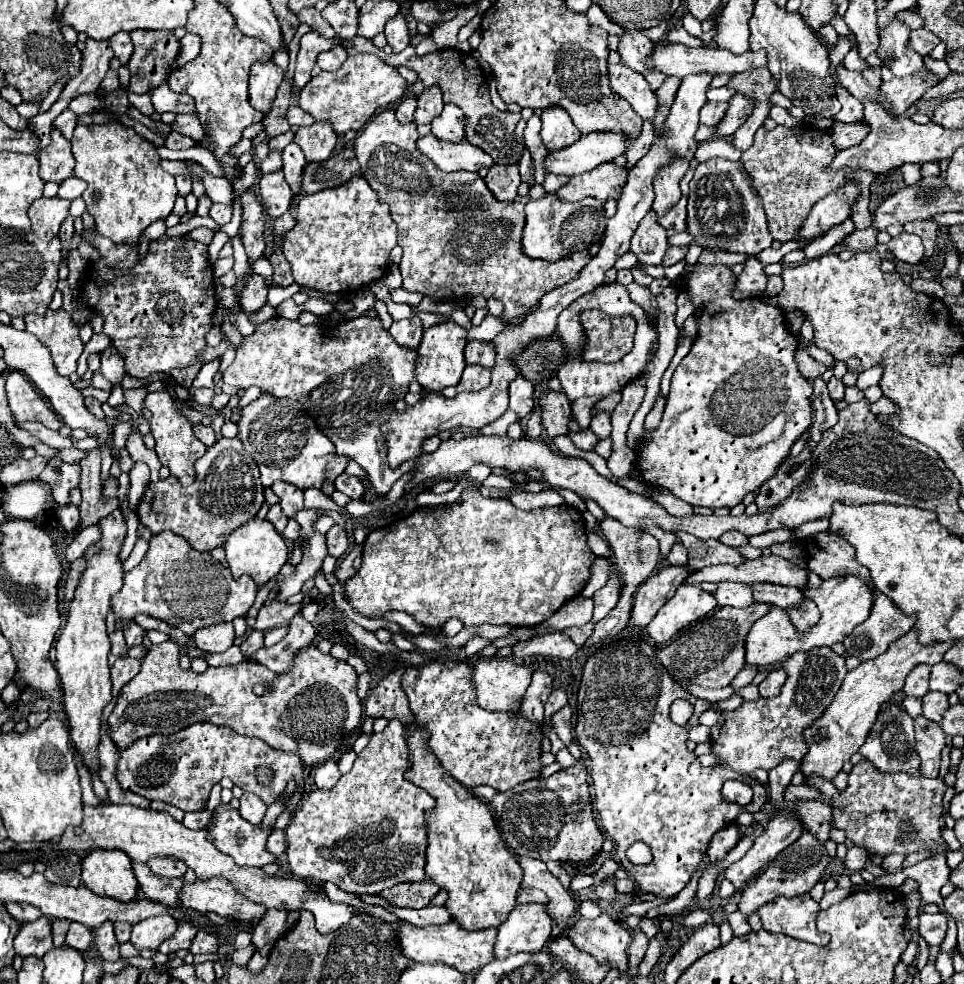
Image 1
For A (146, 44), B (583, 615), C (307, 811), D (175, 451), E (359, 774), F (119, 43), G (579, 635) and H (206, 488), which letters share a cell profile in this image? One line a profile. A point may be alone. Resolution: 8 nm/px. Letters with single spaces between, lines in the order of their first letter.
A
B
C E
D
F
G
H

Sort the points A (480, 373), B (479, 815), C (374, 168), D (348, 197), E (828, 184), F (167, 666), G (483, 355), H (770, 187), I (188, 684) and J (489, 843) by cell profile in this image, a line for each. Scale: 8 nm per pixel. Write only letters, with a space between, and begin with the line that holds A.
A
B J
C
D
E H
F I
G

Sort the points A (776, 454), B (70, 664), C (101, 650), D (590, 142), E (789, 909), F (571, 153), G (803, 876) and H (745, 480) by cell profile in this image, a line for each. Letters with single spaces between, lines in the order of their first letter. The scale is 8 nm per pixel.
A H
B C
D F
E
G

